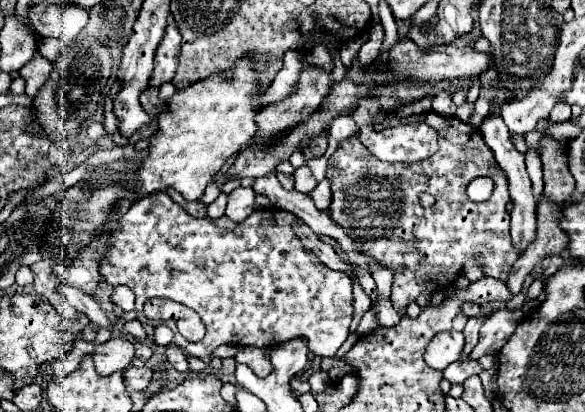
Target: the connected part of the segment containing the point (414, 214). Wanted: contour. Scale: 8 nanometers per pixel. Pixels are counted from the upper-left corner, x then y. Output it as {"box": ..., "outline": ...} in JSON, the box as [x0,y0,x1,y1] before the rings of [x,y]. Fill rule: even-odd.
{"box":[326,112,518,316],"outline":[[[436,112],[414,114],[408,120],[422,120],[436,130],[438,152],[428,160],[414,164],[380,162],[356,136],[350,136],[328,158],[326,170],[332,188],[330,218],[358,242],[360,252],[394,272],[392,304],[400,316],[406,314],[408,304],[418,294],[438,290],[442,282],[446,286],[460,276],[468,258],[480,260],[484,274],[496,280],[508,280],[508,272],[518,260],[518,252],[508,240],[508,180],[494,162],[492,150],[480,140],[478,128]],[[480,176],[494,180],[494,192],[486,202],[472,202],[466,196],[466,186]],[[422,192],[436,196],[432,208],[420,206]],[[420,258],[424,264],[418,264]]]}

